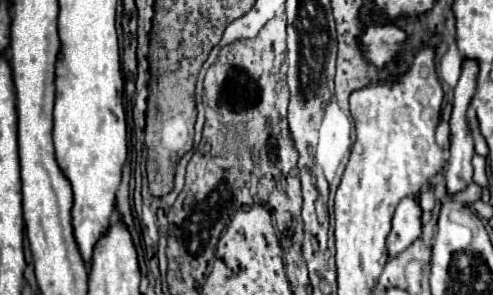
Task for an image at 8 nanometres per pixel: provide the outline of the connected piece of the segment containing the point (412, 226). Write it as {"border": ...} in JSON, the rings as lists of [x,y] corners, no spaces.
{"border":[[[419,194],[407,196],[401,200],[401,204],[395,210],[393,216],[393,228],[387,238],[389,244],[389,256],[395,256],[403,252],[413,240],[419,238],[421,234],[421,204],[419,204]]]}

